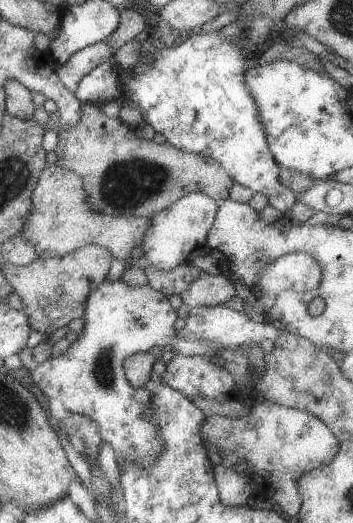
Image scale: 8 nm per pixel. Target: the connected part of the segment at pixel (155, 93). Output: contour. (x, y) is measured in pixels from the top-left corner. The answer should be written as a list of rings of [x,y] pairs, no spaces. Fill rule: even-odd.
[[[222,31],[189,34],[179,39],[171,48],[154,51],[150,59],[150,67],[144,73],[134,73],[134,70],[124,69],[118,65],[115,57],[110,58],[96,69],[92,69],[88,75],[84,75],[73,95],[80,103],[94,103],[94,105],[108,103],[112,99],[120,99],[123,104],[126,101],[138,103],[144,111],[144,122],[156,133],[165,136],[169,143],[186,153],[212,157],[228,171],[228,175],[236,183],[242,183],[254,192],[267,193],[273,208],[288,213],[294,205],[296,195],[281,183],[280,177],[284,168],[276,161],[270,149],[266,127],[260,117],[259,105],[256,105],[246,85],[247,50],[239,40],[224,35]]]

